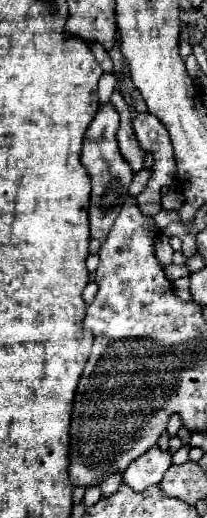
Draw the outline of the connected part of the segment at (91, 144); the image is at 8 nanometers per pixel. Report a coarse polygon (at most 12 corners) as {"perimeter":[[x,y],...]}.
{"perimeter":[[101,104],[83,142],[97,254],[133,180],[117,148],[119,114]]}

